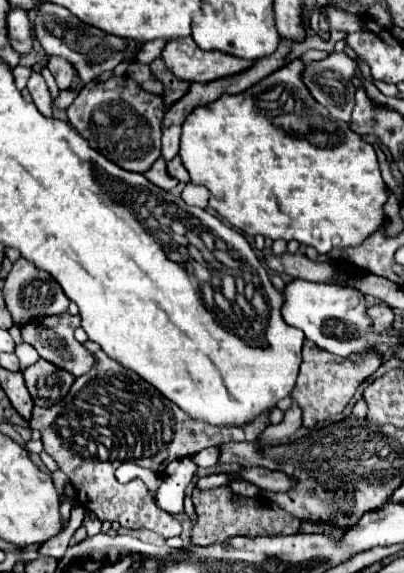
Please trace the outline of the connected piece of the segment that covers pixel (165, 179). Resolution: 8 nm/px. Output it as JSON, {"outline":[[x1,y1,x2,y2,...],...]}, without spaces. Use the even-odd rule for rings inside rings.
{"outline":[[158,158,158,162,154,162,154,166,152,166,144,176,146,176,152,184,156,184,158,188,162,188,162,190,172,190,172,188,178,184,178,180,168,174,166,162,164,162,162,158]]}

